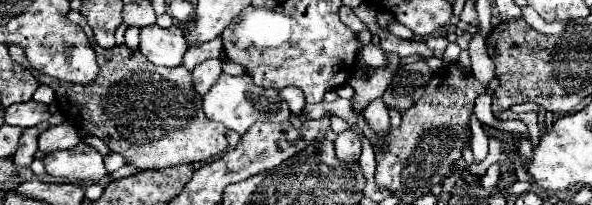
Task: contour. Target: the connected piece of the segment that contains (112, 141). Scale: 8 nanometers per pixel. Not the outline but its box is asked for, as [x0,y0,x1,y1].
[32,44,226,170]

